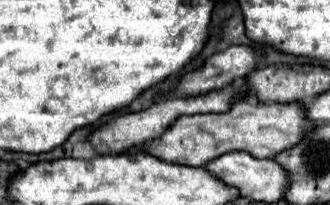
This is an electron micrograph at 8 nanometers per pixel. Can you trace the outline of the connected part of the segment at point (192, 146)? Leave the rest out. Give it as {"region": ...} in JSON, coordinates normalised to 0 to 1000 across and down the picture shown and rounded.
{"region":[[[718,493],[682,551],[627,561],[548,561],[518,600],[518,620],[476,678],[433,698],[433,737],[506,785],[573,815],[615,815],[621,795],[700,746],[742,737],[779,776],[827,766],[845,746],[845,707],[797,707],[797,688],[858,688],[858,737],[900,707],[918,649],[948,629],[948,600],[924,580],[918,512],[858,512],[858,502],[791,502],[791,493]]]}

